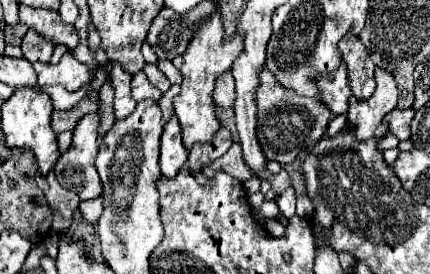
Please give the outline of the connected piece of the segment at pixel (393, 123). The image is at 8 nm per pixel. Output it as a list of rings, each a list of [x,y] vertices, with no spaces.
[[[394,108],[394,110],[386,116],[386,122],[390,124],[390,132],[392,132],[398,140],[408,140],[408,138],[410,138],[412,118],[414,118],[414,108],[406,108],[406,110]]]

